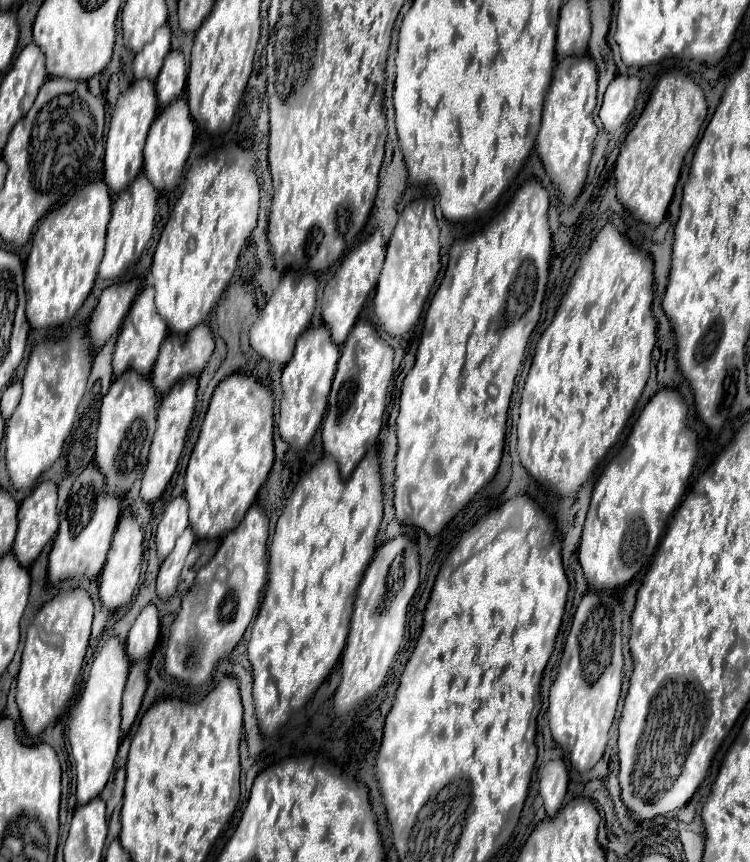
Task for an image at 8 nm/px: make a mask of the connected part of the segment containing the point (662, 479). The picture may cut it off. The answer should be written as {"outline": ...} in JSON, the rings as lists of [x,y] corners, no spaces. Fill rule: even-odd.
{"outline":[[[674,389],[658,391],[640,417],[622,451],[596,481],[590,511],[584,523],[578,561],[590,587],[624,587],[650,563],[668,519],[680,505],[696,461],[696,433],[686,427],[686,405]]]}

